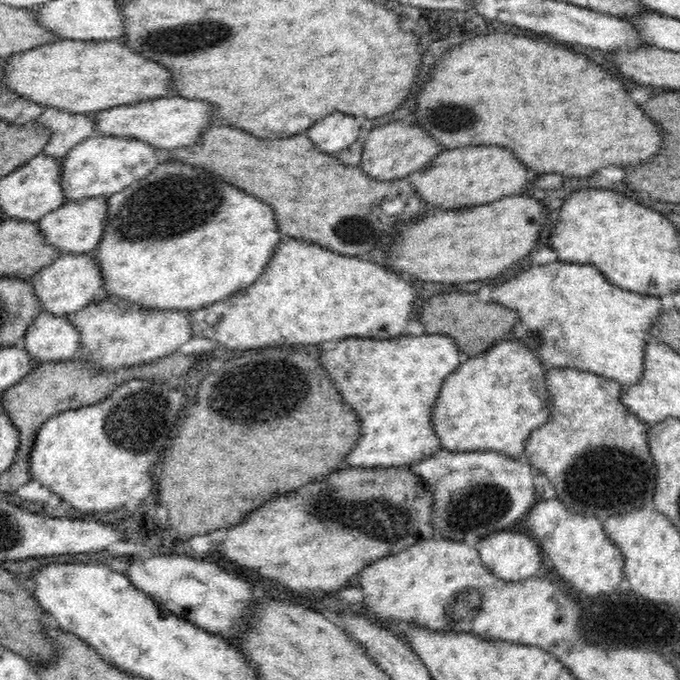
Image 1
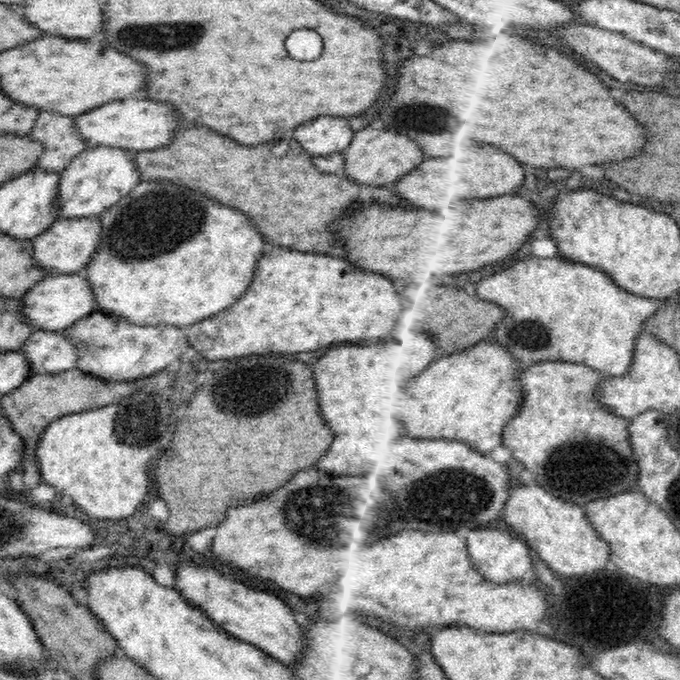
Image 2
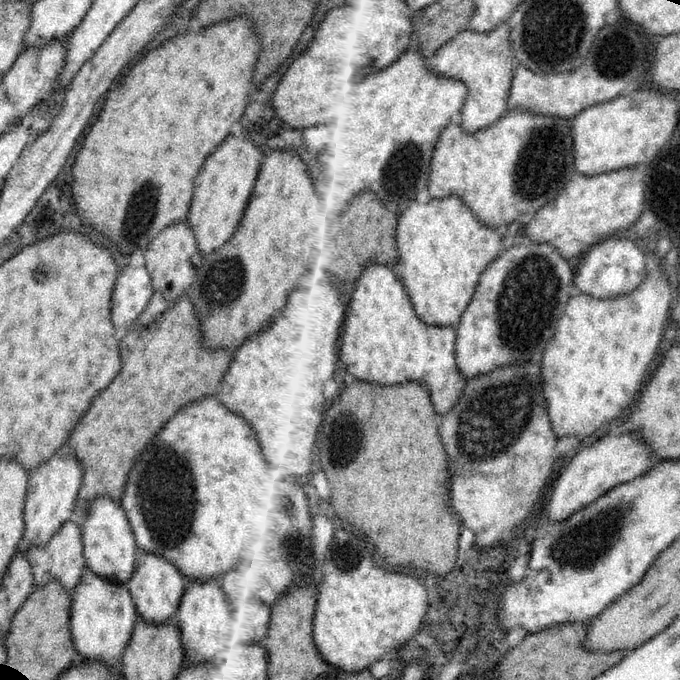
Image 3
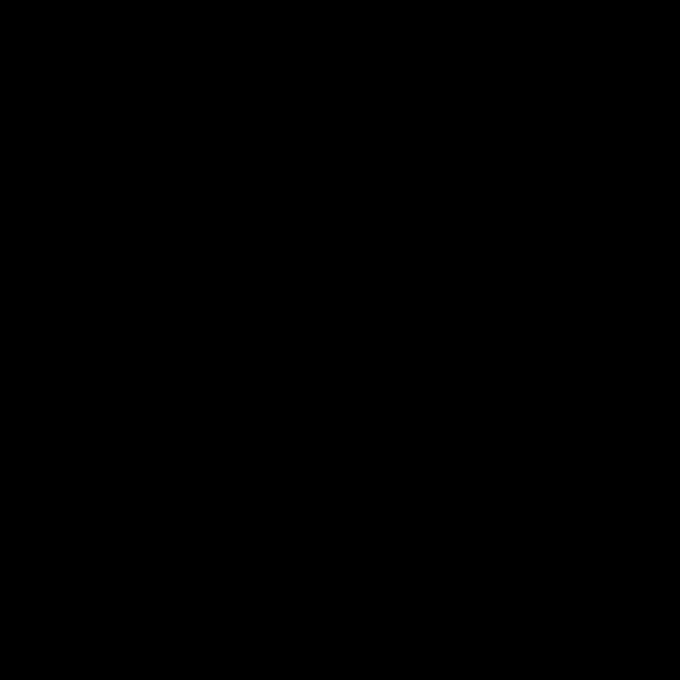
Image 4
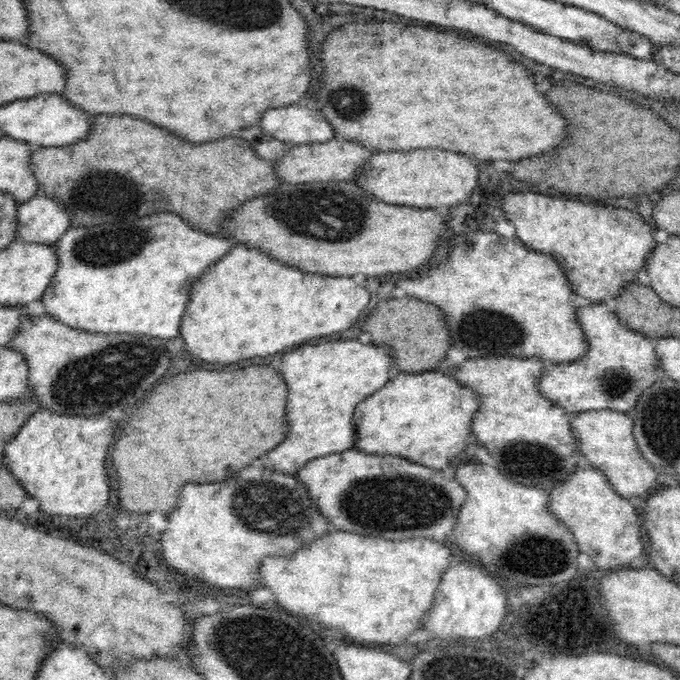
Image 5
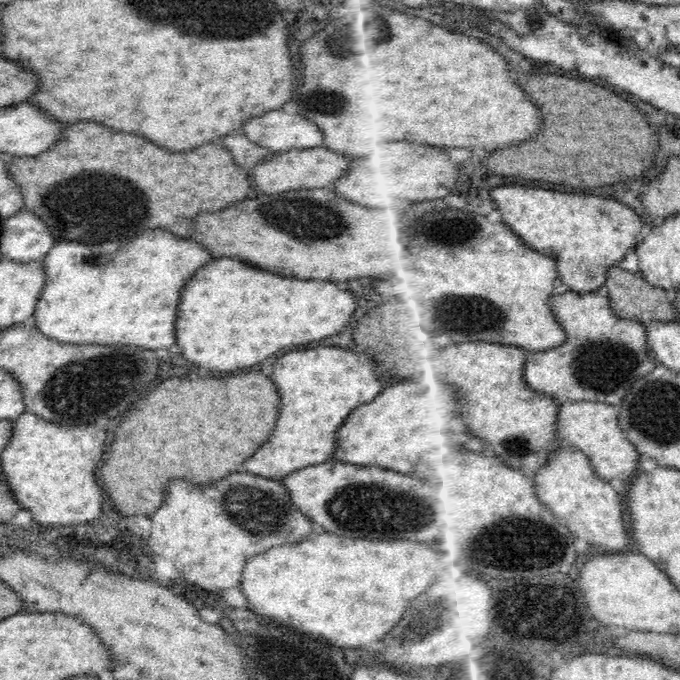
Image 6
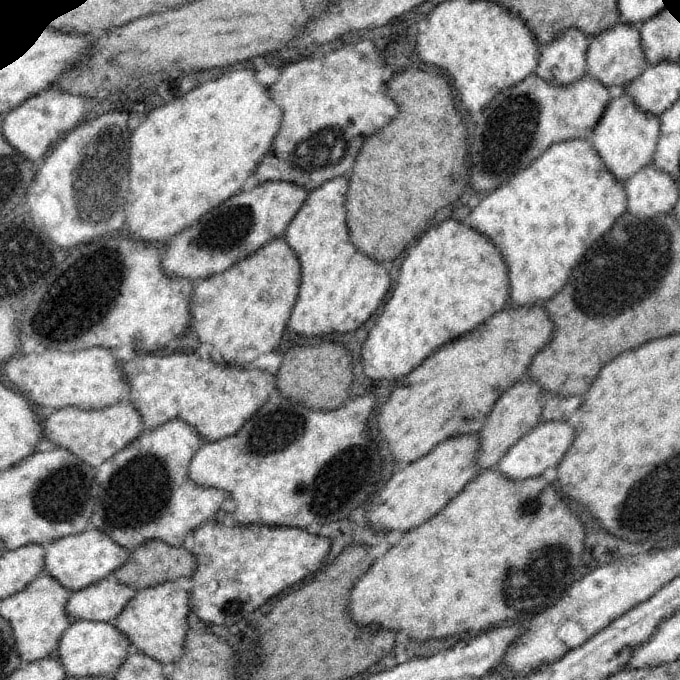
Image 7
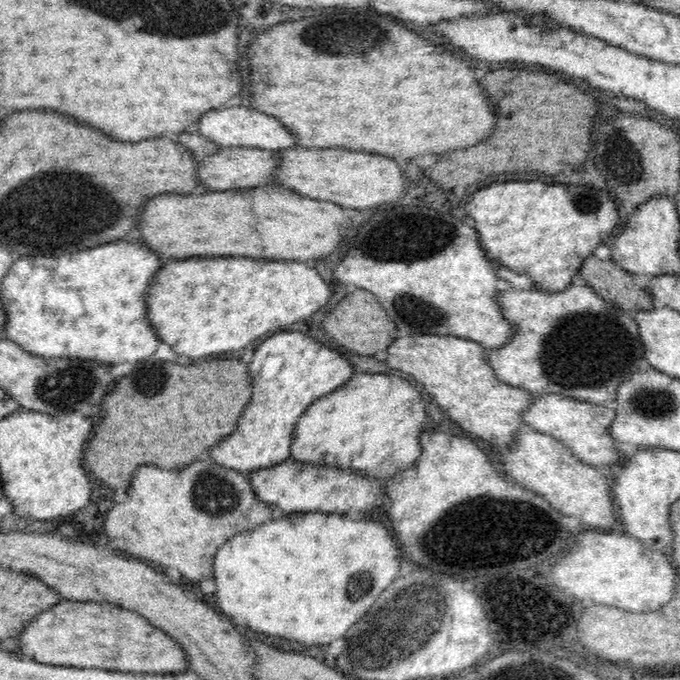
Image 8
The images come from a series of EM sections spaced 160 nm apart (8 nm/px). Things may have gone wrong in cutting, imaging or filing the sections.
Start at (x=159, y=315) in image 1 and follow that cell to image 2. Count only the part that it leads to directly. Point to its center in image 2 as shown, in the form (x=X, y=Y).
(x=112, y=348)

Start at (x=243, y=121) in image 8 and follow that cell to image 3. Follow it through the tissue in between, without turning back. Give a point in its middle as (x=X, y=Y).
(x=132, y=292)

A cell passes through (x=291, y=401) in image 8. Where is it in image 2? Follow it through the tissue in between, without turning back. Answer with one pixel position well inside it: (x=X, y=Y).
(x=361, y=389)

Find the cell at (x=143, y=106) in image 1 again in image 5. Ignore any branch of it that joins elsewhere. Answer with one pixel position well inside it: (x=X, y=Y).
(x=49, y=121)

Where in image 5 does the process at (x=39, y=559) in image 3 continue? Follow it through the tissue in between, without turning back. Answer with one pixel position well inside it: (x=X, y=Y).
(x=6, y=165)

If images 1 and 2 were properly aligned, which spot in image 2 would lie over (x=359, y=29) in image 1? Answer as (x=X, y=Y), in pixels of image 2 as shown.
(x=350, y=32)

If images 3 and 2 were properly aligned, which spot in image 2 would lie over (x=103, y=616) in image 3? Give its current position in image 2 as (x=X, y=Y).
(x=5, y=217)

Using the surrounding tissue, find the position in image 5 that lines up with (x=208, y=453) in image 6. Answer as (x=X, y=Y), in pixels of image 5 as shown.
(x=207, y=446)

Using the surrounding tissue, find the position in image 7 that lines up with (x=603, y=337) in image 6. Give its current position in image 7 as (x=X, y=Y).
(x=141, y=514)

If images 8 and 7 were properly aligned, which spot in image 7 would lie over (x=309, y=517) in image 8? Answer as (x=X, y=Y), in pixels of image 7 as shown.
(x=243, y=191)

